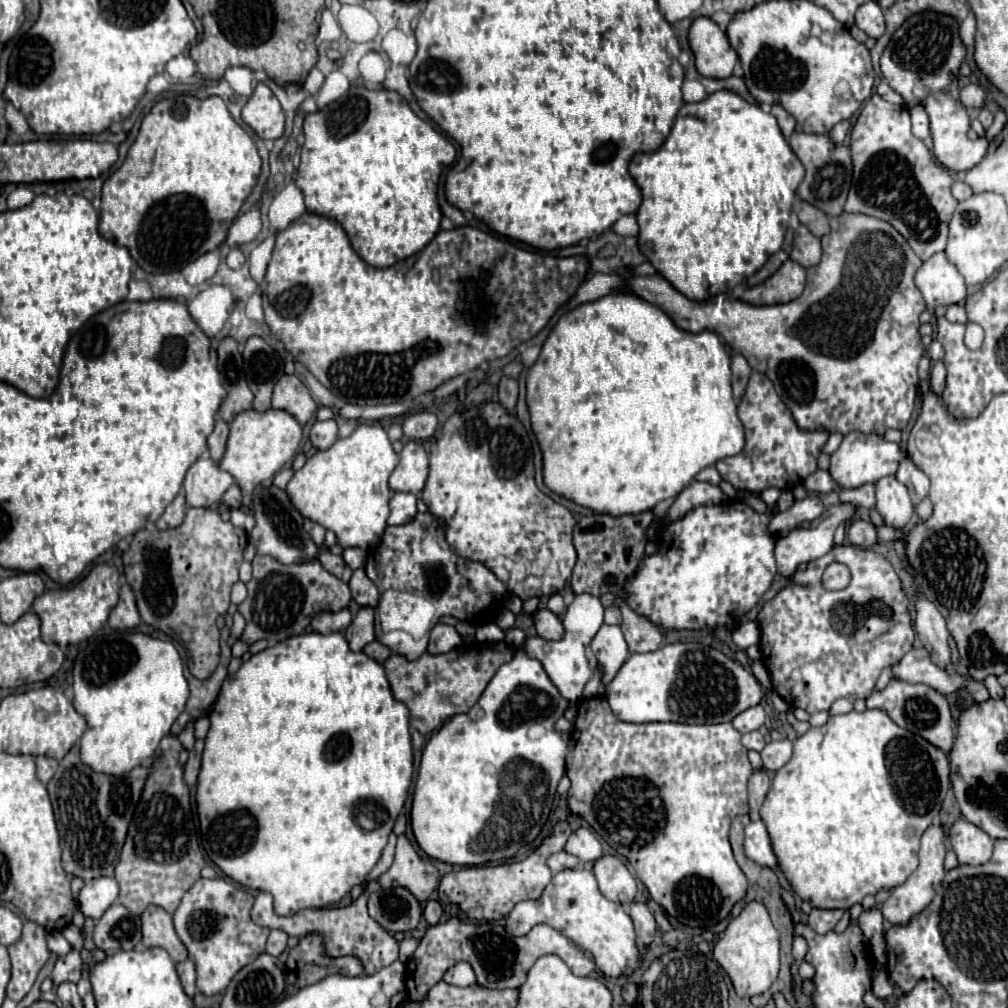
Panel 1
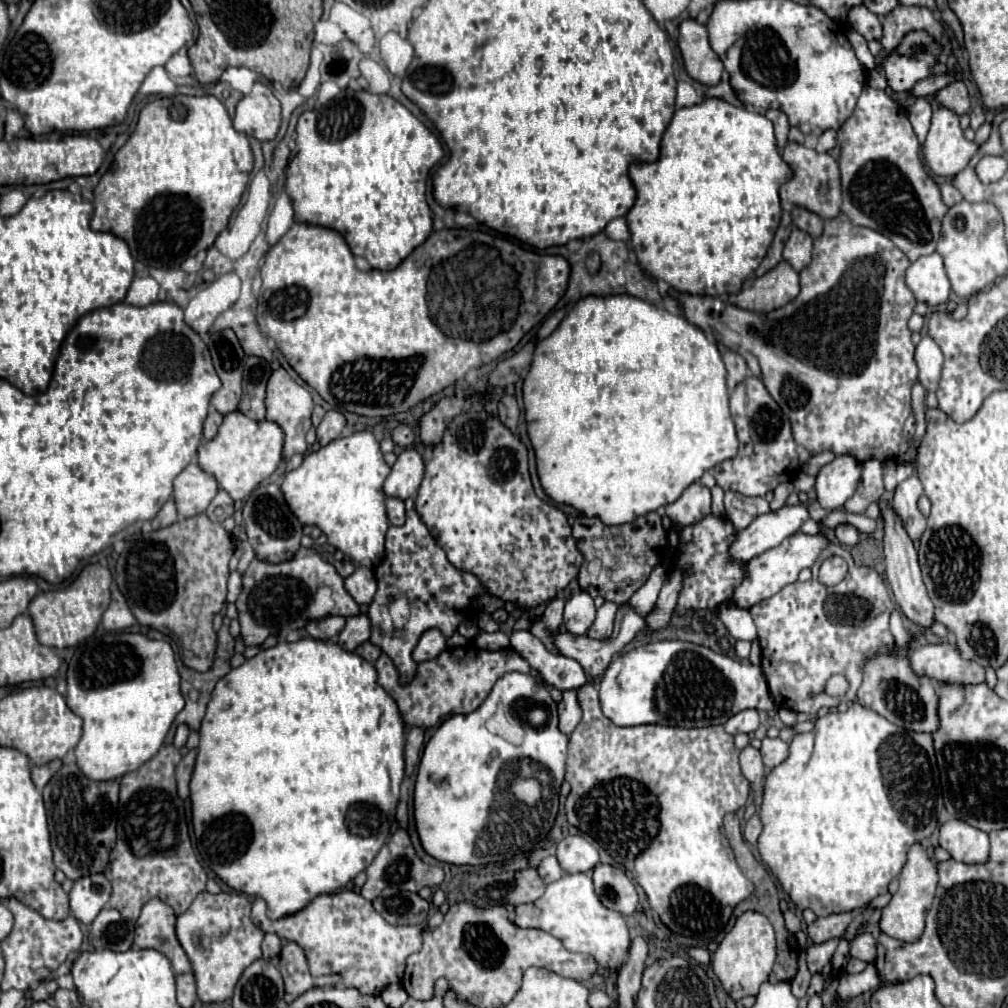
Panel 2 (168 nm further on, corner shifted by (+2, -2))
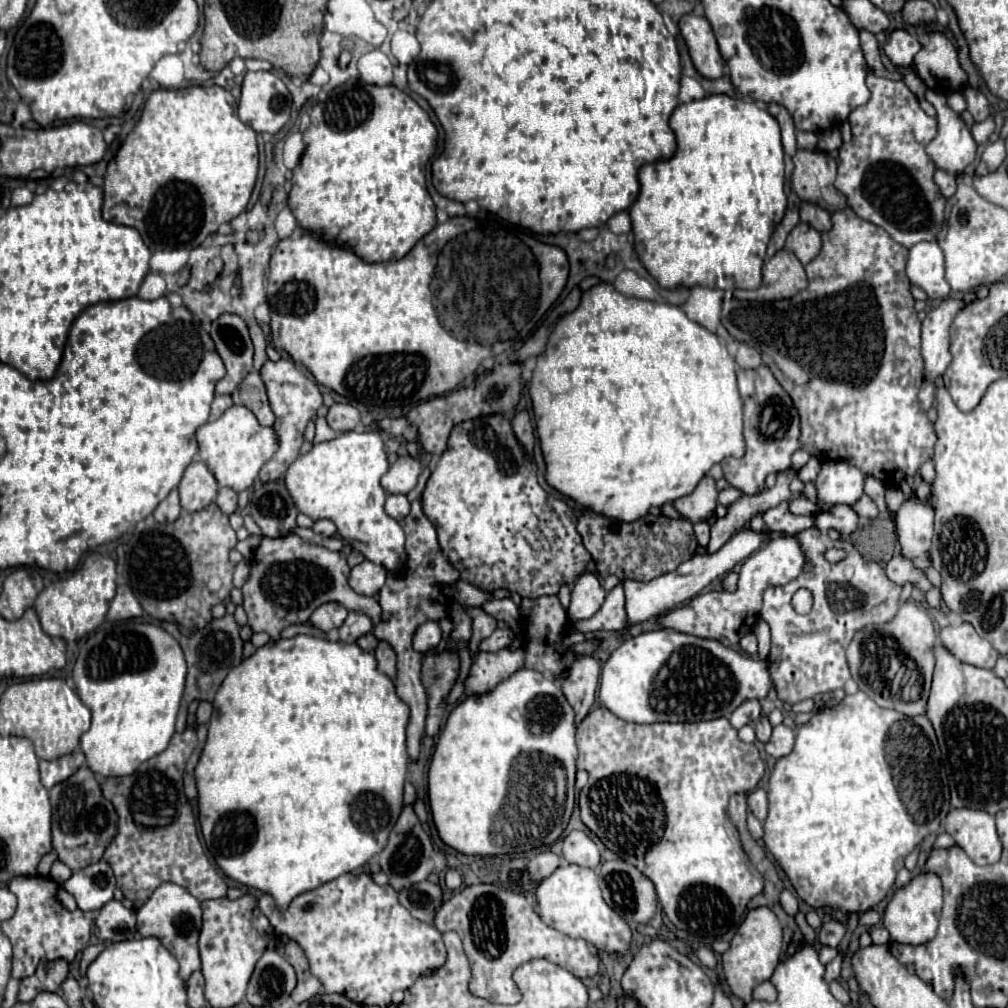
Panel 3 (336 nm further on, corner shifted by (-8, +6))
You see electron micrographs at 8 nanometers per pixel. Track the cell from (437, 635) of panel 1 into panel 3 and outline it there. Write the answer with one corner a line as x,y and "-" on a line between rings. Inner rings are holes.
427,621
417,629
417,633
413,637
413,647
419,653
435,651
439,647
439,643
441,643
441,637
443,637
443,633
441,633
439,625
435,621

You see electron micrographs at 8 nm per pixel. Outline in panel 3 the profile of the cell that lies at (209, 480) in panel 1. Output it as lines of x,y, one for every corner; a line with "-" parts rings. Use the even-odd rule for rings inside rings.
195,459
185,469
185,475
179,483
179,497
183,511
201,511
211,501
215,501
217,491
219,485
209,467
201,459

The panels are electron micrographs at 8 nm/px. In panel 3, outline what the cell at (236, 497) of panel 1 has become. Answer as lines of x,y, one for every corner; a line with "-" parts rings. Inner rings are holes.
221,487
217,495
217,505
223,513
231,515
237,511
237,493
231,487

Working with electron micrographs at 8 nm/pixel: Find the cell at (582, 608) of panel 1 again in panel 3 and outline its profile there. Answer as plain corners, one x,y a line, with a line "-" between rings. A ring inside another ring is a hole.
583,573
575,589
571,593
571,605
569,605
569,615
575,619
587,619
593,617
605,601
605,591
599,583
599,579
591,573

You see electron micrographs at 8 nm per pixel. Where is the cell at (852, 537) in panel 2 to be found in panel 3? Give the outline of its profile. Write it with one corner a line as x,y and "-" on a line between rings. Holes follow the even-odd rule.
835,505
829,511
819,511
817,513
817,523
815,527
819,531
827,531
827,529
835,529
839,531
843,537
849,537
851,533
857,531
859,527
859,517
855,515
855,511
849,505

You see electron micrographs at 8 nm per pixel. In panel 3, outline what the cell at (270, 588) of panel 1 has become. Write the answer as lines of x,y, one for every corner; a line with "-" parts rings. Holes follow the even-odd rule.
297,535
281,537
281,539
263,539
259,549
251,561
251,575
243,585
243,609
249,617
249,625
253,631
265,631
273,639
279,639
283,627
293,623
309,621
311,613
329,601
341,603
349,611
365,613
375,623
381,619
381,607
373,597
365,597
355,593
349,583
349,565
345,553
327,551
321,545
305,543

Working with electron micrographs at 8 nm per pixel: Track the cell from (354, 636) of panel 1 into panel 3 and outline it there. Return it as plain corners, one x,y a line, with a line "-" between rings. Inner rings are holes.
353,611
353,613
349,613
349,617
345,619
345,623
341,625
339,637
341,637
341,641
345,641
345,643
355,643
361,635
369,633
371,629
373,629
373,621
371,621
367,615

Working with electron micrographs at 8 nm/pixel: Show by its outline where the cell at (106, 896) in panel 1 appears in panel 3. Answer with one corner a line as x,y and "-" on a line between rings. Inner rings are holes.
97,861
91,867
79,869
63,887
75,897
81,911
99,911
113,899
115,875
107,861

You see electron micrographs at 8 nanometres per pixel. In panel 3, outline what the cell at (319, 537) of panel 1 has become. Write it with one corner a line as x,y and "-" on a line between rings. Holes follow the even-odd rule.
321,519
321,521
315,521
313,531
319,533
321,537
333,537
333,535
337,533
337,527
335,527
335,523
329,521
329,519

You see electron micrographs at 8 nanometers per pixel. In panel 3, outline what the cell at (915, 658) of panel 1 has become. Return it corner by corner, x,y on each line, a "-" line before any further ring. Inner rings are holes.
963,623
959,627
949,625
941,629
939,639
943,647
947,647
947,651
951,651
959,661
983,669
995,667
997,651
991,647
991,643
981,639
969,623

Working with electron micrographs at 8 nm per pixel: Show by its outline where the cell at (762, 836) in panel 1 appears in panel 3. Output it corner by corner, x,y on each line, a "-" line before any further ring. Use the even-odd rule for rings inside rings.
755,789
749,799
747,799
753,815
759,819
759,821
765,821
767,819
767,793
763,789

